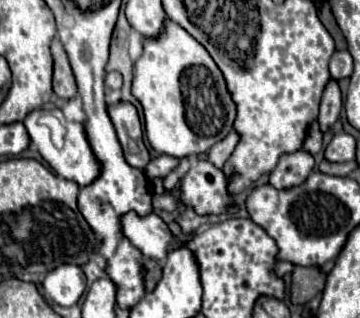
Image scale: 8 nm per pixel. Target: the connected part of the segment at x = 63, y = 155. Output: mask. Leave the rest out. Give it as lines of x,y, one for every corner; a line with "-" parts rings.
34,109
34,111
30,111
28,117
24,119
24,125
26,125
28,133
30,133
32,143
36,143
36,147
38,147
40,155
44,157
44,161
48,161
48,165
50,165
60,177
70,179
70,181
76,181
80,187
90,185
90,183
98,177
98,173
100,173
100,163
96,161
96,157
94,157
94,153
92,153
92,149
90,149
90,143
86,141
86,135
84,135
84,127
82,127
82,123
66,121
66,117
62,115
62,111
52,111
52,115
58,117
60,123
66,127
64,147
58,149
58,147
54,147
52,141
50,141
50,131
48,131
48,127
44,127
44,125
38,123
38,117
42,117
44,113
46,113
46,111
42,111
42,109

